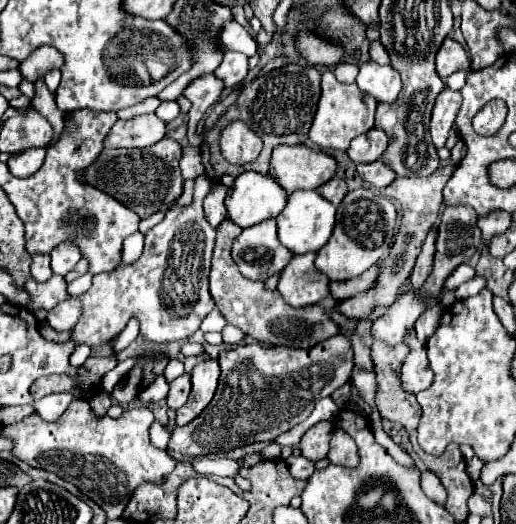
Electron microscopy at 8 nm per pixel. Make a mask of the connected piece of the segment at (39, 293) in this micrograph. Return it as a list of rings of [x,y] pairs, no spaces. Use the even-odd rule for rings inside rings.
[[[56,274],[50,280],[46,280],[46,282],[36,282],[36,280],[28,278],[26,280],[26,290],[32,296],[32,302],[28,306],[28,310],[32,310],[32,312],[36,312],[40,308],[52,310],[56,304],[60,304],[62,300],[70,298],[68,292],[66,292],[64,278],[56,276]]]

